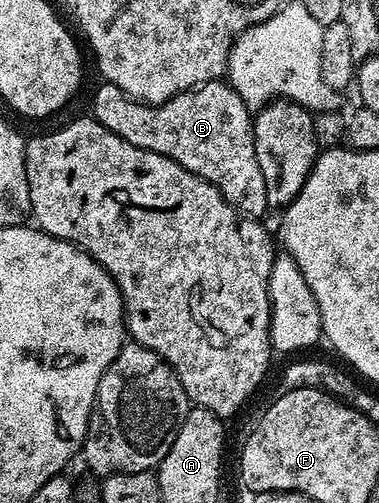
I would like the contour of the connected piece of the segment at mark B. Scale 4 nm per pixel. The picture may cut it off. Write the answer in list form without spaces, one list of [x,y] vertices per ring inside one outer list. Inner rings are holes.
[[[211,79],[158,105],[140,103],[112,83],[100,84],[95,91],[93,118],[102,127],[129,141],[129,145],[172,159],[189,173],[212,183],[240,215],[268,214],[265,177],[261,177],[255,152],[253,115],[230,83]]]

